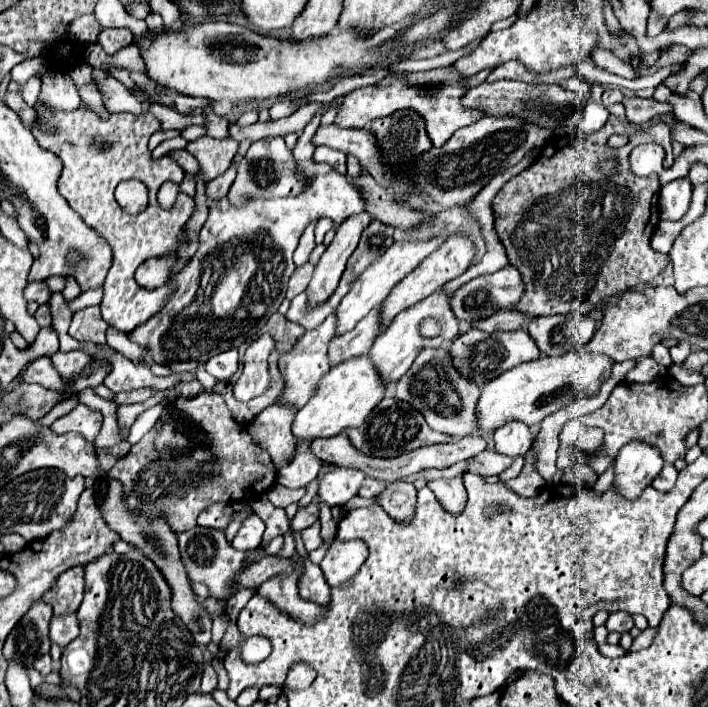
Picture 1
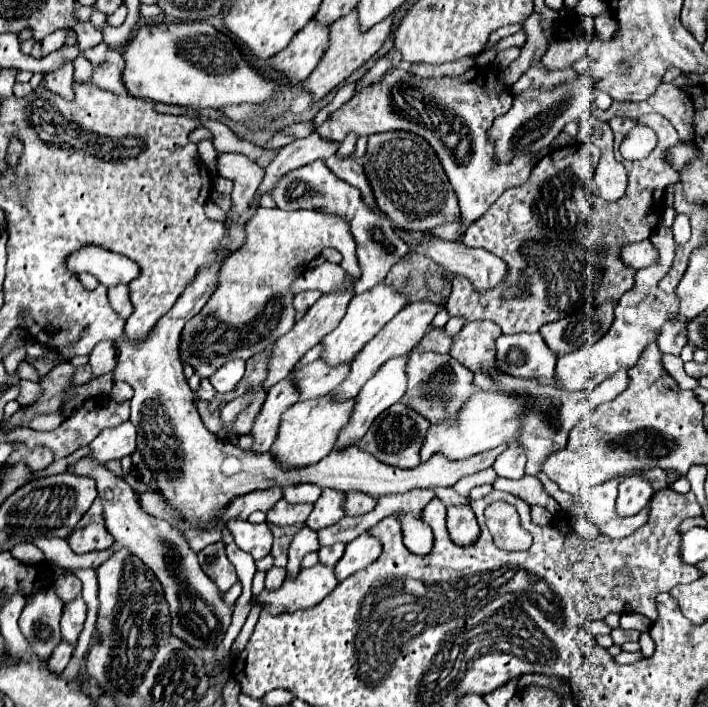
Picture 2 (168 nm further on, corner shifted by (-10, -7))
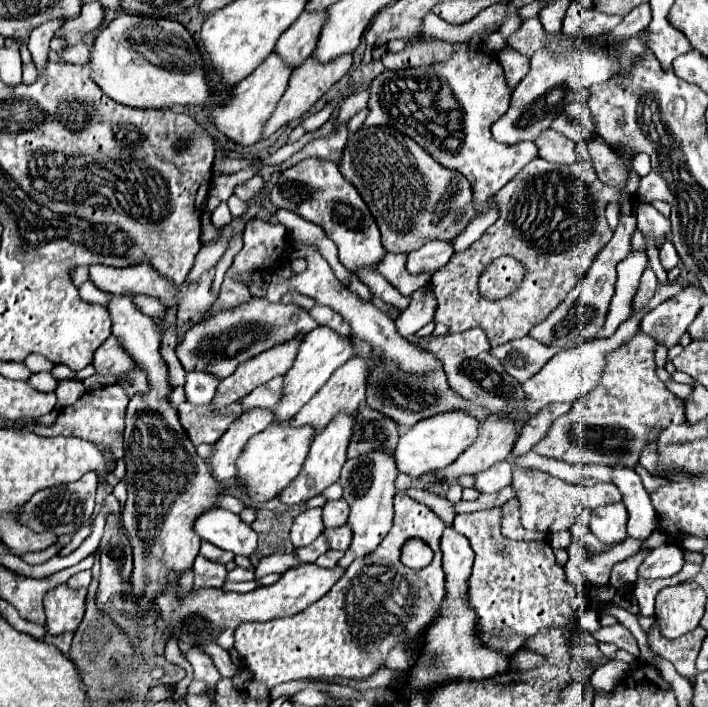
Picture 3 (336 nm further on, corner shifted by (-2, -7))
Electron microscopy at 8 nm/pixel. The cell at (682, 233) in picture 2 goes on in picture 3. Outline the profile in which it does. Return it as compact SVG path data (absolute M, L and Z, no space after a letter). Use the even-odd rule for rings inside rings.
M666 241L660 249L660 263L662 263L664 271L672 271L678 265L678 255L676 255L676 249L670 241Z

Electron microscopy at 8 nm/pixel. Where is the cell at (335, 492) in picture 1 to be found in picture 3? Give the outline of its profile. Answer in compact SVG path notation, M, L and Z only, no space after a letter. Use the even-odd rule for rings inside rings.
M306 509L304 513L300 513L294 519L294 525L290 529L290 541L292 545L298 547L306 547L312 541L316 541L316 537L324 531L324 523L322 523L322 509Z

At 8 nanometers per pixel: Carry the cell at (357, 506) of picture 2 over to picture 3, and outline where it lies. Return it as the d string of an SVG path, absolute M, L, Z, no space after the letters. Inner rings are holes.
M340 499L340 501L328 501L322 509L322 521L324 521L324 529L330 529L330 527L340 527L346 523L348 519L348 503L346 499Z

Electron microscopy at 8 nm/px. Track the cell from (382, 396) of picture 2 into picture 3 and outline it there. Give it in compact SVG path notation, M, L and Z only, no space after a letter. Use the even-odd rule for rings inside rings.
M356 413L354 415L338 415L320 435L314 437L314 443L308 451L308 459L304 461L304 467L300 469L298 477L280 493L280 501L286 503L286 505L296 505L296 503L306 503L308 499L312 497L318 497L322 495L322 491L326 487L330 487L332 483L338 481L340 477L340 469L346 461L346 449L348 449L348 439L352 435L352 421L354 421Z

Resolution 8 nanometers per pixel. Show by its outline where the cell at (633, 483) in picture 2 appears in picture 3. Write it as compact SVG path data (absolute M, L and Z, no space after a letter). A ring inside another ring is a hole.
M624 503L596 507L590 517L590 531L604 545L614 545L626 539L626 521L628 511Z

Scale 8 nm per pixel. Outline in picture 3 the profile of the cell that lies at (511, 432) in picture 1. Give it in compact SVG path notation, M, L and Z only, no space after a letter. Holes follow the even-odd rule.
M500 461L488 469L484 469L480 475L474 475L474 489L478 493L496 493L504 487L508 487L512 481L512 465L508 461Z

